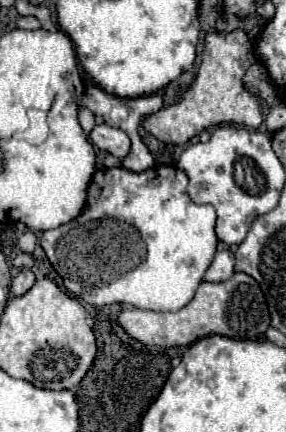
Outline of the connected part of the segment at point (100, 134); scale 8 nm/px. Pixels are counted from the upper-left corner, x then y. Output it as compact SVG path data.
M96 125L88 137L92 145L118 159L124 159L130 153L130 137L120 129L108 125Z

